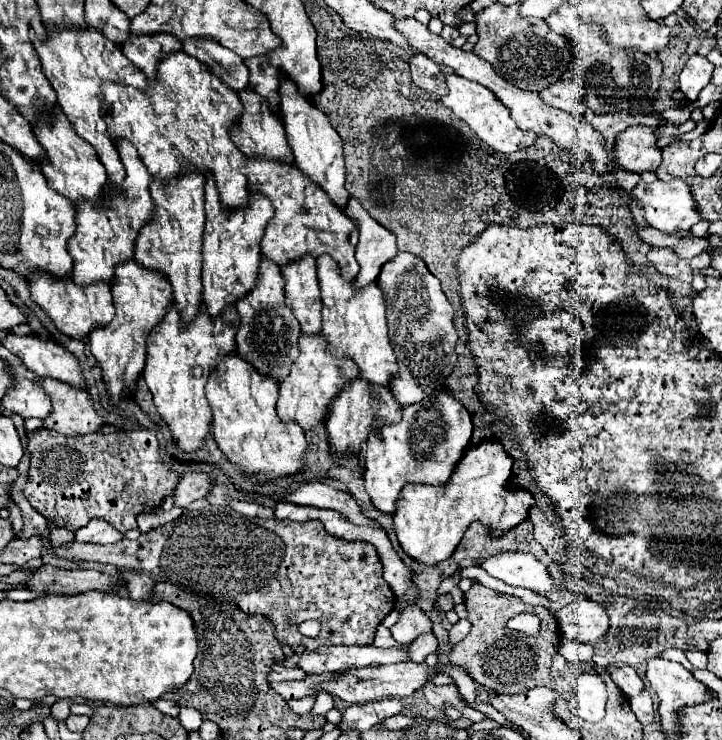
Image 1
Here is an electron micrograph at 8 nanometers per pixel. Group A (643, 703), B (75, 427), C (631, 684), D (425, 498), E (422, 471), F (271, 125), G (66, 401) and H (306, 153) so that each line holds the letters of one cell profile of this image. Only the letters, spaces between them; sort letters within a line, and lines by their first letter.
A
B G
C
D
E
F
H

